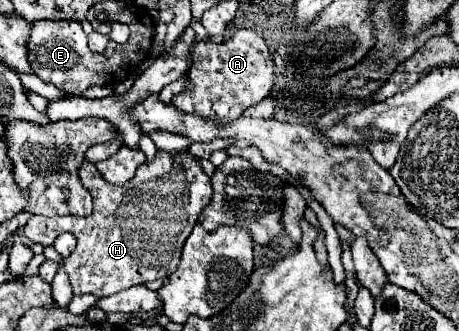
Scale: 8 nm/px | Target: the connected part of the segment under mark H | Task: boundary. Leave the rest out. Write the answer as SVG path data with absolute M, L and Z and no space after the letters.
M157 150L155 158L141 164L137 168L137 174L125 186L113 186L105 182L105 178L101 178L95 164L87 160L81 164L79 178L81 178L81 184L93 196L91 216L87 218L77 218L73 214L53 216L53 218L31 216L23 230L31 242L39 242L43 246L51 244L61 232L71 232L77 238L77 248L65 258L63 268L69 274L73 294L95 294L97 298L111 296L115 292L121 292L137 284L145 284L149 280L167 278L177 268L183 242L191 234L195 222L199 220L201 210L209 204L209 198L213 194L209 176L203 172L199 158L195 158L189 150L181 150L181 152Z

